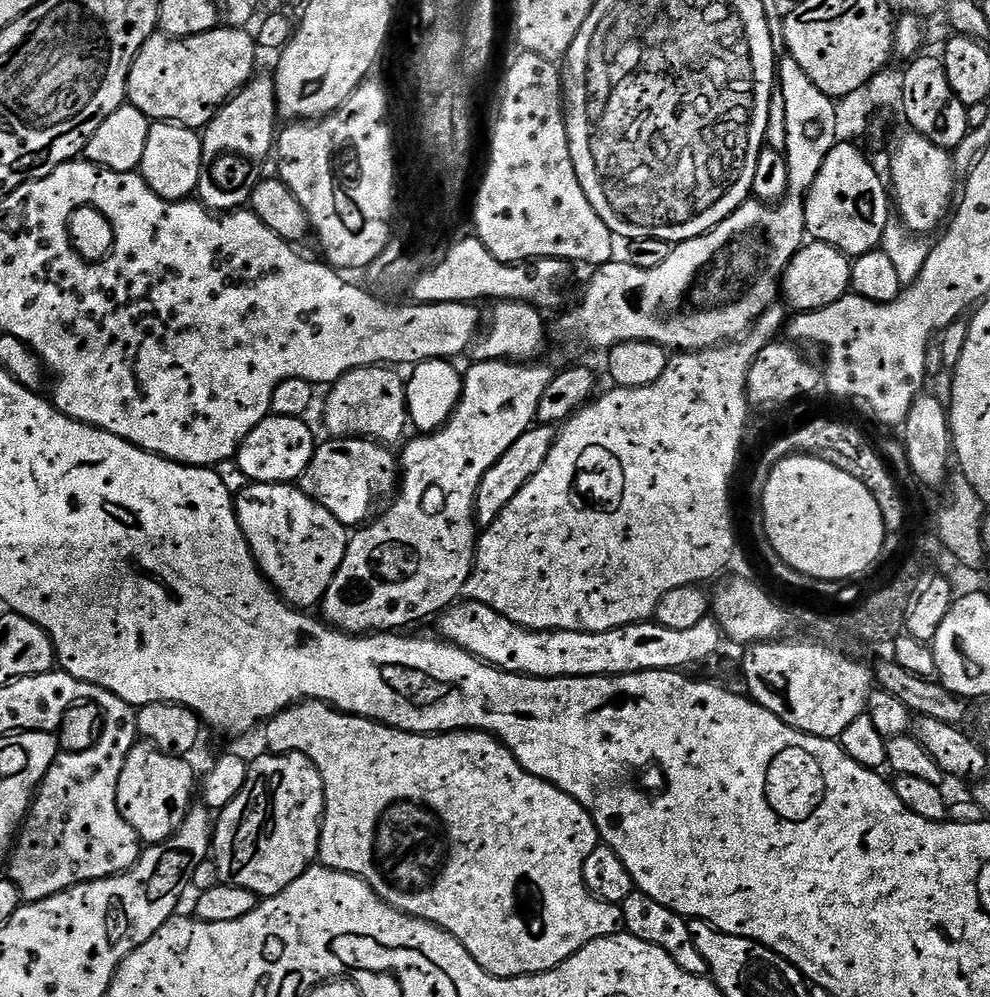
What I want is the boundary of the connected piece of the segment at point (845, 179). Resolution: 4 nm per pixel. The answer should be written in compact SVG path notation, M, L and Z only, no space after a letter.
M836 143L826 154L826 162L822 162L822 170L818 170L818 178L814 178L811 190L804 201L806 210L807 235L815 243L829 244L849 258L855 258L875 252L883 245L884 231L890 219L890 192L886 180L876 173L876 168L864 157L864 152L855 143Z

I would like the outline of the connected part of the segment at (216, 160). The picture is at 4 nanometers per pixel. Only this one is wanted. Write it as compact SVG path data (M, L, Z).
M253 75L232 99L226 101L202 132L204 145L198 200L217 214L243 209L251 201L252 191L262 179L260 171L268 155L273 155L277 143L276 82L271 75L260 75Z

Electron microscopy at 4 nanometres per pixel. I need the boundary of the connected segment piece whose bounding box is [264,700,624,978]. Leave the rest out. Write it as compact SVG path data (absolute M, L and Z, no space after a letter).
M305 700L299 704L294 704L291 708L282 710L278 715L273 716L264 726L266 728L267 741L269 742L269 753L283 754L285 752L300 752L303 756L308 756L310 758L310 762L316 767L318 774L322 778L322 782L324 783L324 822L320 826L319 863L325 868L332 869L333 872L345 872L351 876L360 877L361 880L366 881L366 883L379 894L380 899L384 901L387 907L396 908L400 912L405 912L407 916L416 916L418 919L424 920L428 924L435 924L436 927L441 928L443 932L448 932L469 952L469 954L472 955L474 962L478 962L478 966L482 966L486 969L491 976L507 978L510 976L536 976L539 972L549 972L551 968L557 968L559 964L565 964L574 953L581 952L590 942L601 940L607 936L615 936L624 928L623 907L619 904L608 904L604 900L597 900L584 884L584 863L586 862L586 858L590 858L590 854L601 843L600 834L596 831L596 824L592 820L592 816L577 802L577 800L570 798L570 794L558 790L553 784L546 782L542 778L531 776L531 774L517 762L514 758L514 754L510 754L508 747L501 744L496 737L488 735L487 732L473 732L471 730L465 730L463 732L446 732L443 734L403 732L402 730L391 728L385 724L379 724L377 720L367 720L361 716L348 716L345 712L337 712L335 708L322 703L321 700Z

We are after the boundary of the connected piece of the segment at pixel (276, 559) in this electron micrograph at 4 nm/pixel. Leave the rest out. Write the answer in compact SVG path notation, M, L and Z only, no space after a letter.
M249 483L234 500L238 526L242 526L242 534L252 551L252 557L260 572L267 578L280 594L280 599L291 604L297 610L312 610L319 605L328 593L334 574L338 574L338 566L342 566L344 555L350 539L349 529L345 528L330 510L314 502L299 487L292 484L258 484Z

